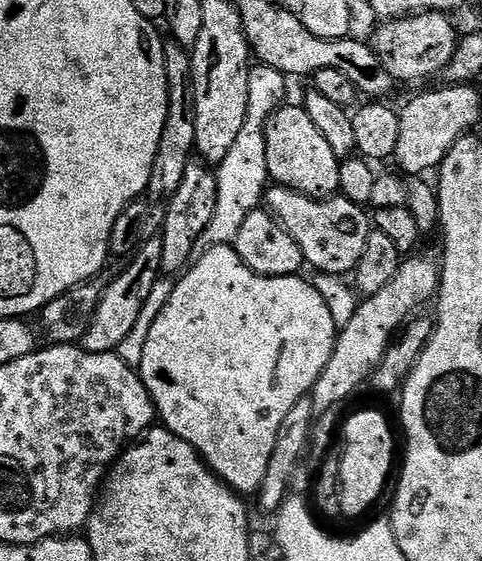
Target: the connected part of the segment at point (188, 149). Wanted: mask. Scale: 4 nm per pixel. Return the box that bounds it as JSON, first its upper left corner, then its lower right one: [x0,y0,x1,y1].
[147,40,195,209]

